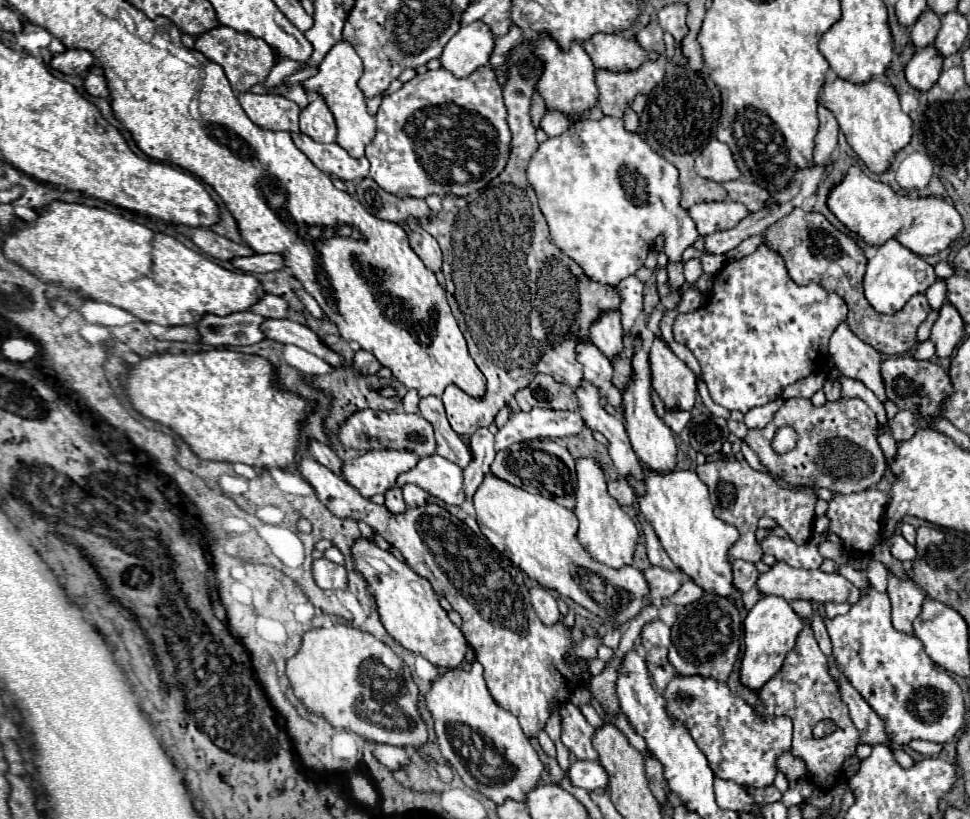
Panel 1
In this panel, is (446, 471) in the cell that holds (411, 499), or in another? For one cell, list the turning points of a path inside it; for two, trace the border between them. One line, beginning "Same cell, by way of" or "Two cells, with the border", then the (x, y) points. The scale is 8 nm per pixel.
Two cells, with the border (401, 489), (408, 483), (417, 484), (417, 486), (432, 494), (432, 498)

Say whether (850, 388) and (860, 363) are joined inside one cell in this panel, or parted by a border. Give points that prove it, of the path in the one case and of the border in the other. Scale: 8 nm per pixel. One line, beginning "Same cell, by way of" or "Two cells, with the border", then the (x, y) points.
Two cells, with the border (837, 373), (860, 380), (883, 403)

